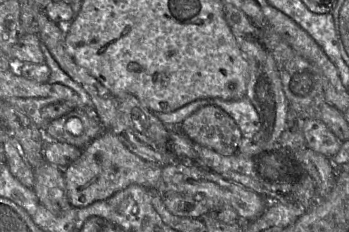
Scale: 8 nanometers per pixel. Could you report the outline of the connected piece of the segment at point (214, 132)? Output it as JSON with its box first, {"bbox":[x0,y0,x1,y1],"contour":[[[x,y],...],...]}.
{"bbox":[181,106,242,156],"contour":[[[217,106],[199,109],[183,121],[181,130],[193,143],[223,156],[235,155],[242,140],[236,122]]]}

